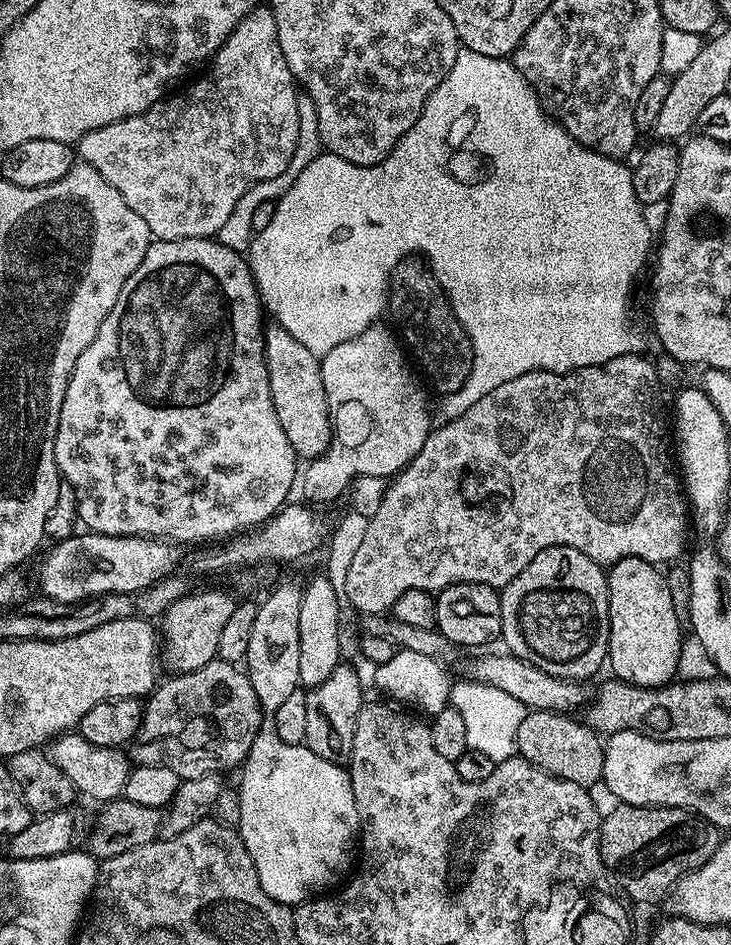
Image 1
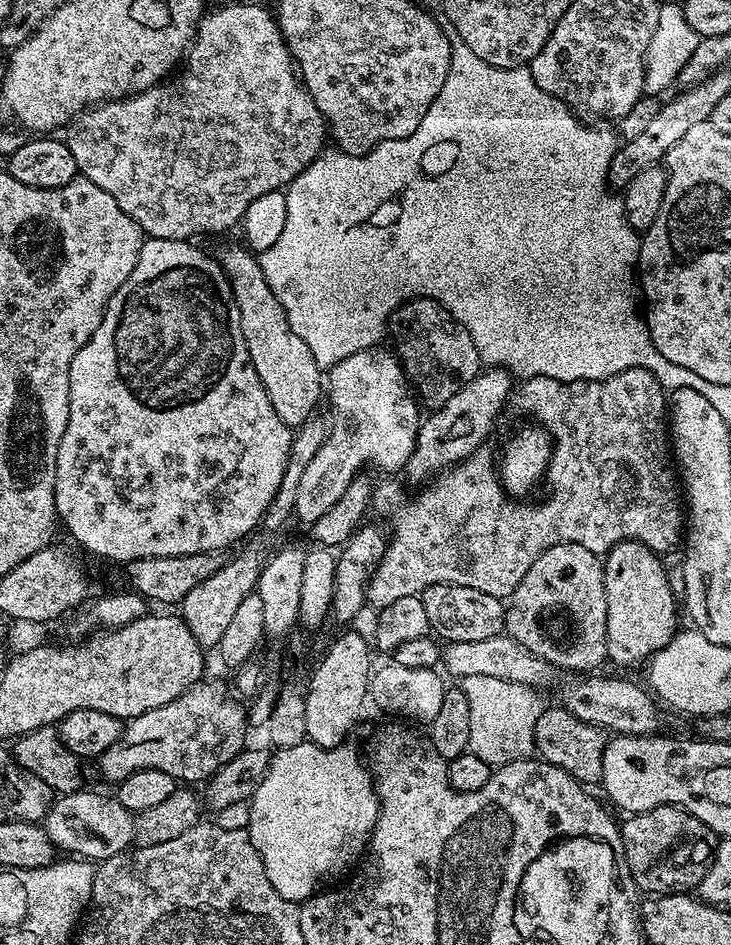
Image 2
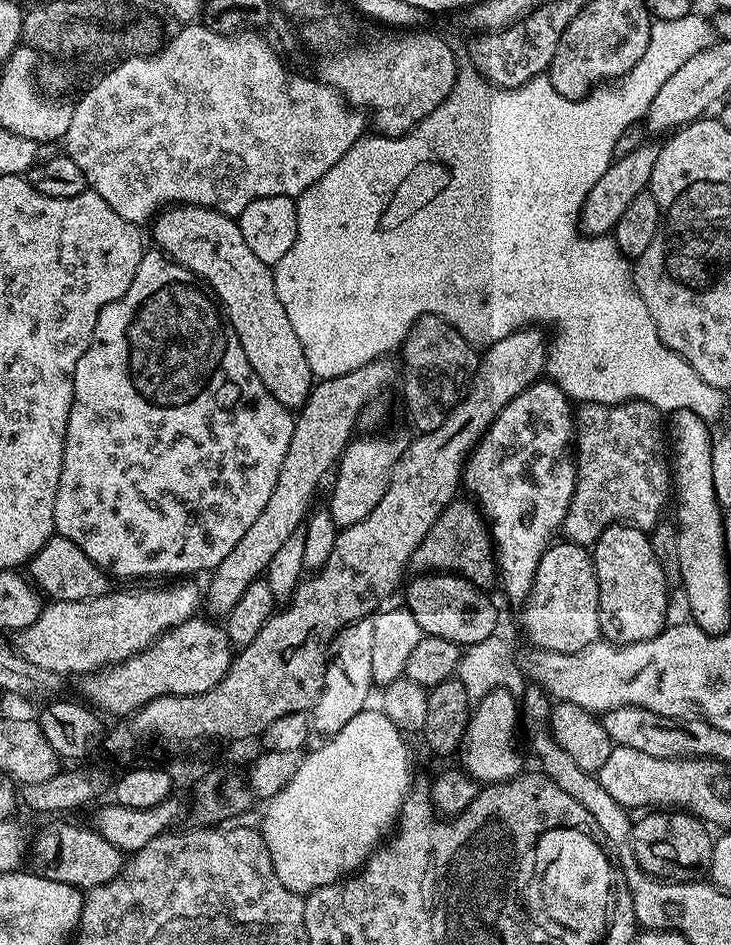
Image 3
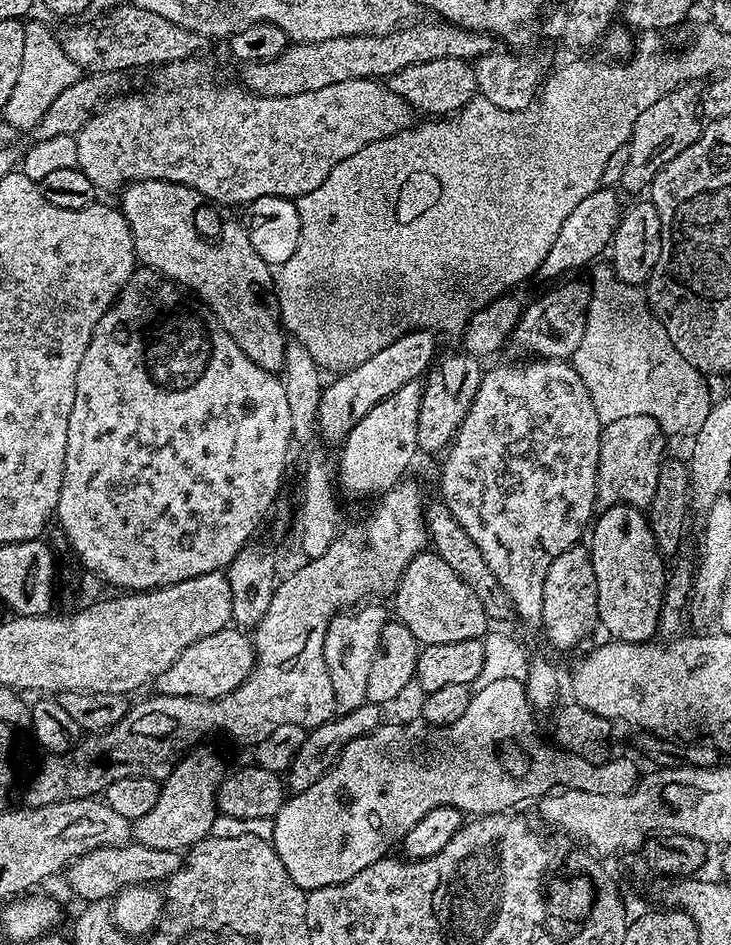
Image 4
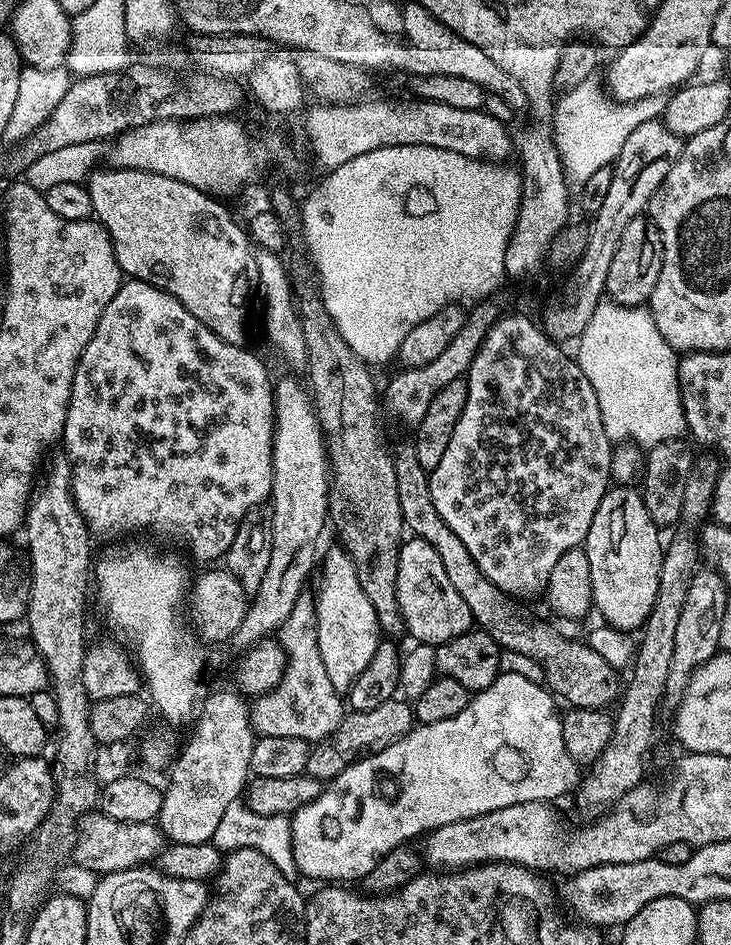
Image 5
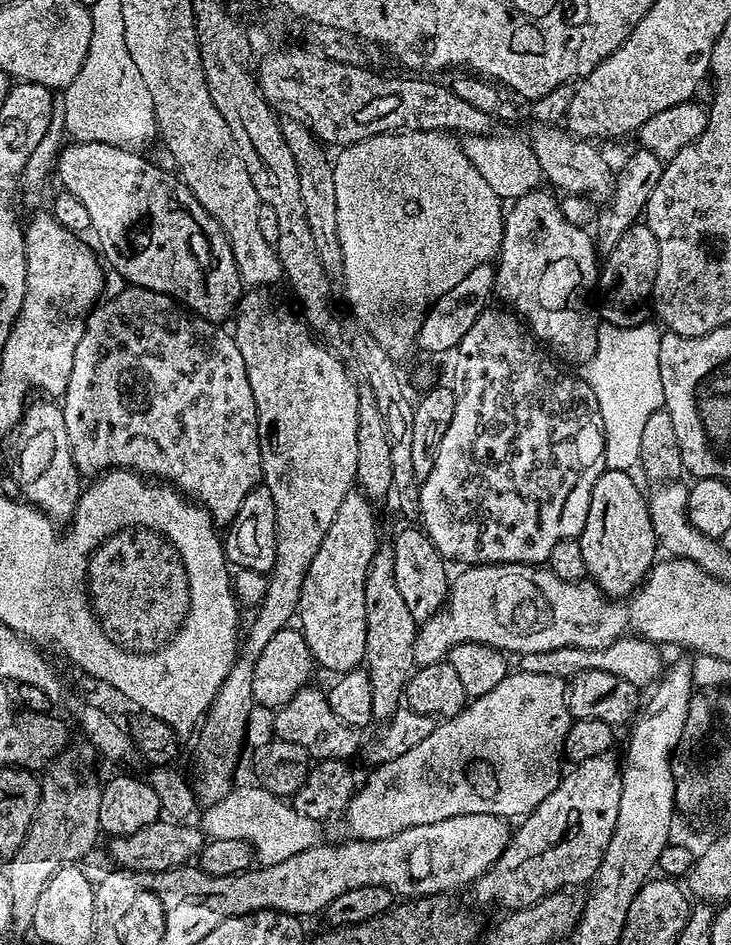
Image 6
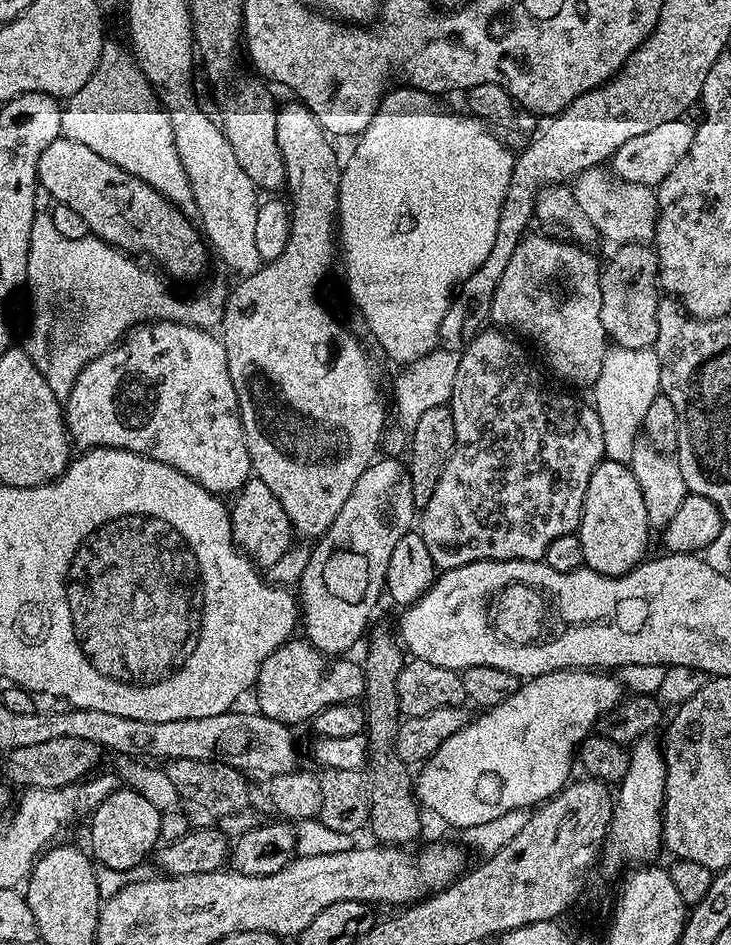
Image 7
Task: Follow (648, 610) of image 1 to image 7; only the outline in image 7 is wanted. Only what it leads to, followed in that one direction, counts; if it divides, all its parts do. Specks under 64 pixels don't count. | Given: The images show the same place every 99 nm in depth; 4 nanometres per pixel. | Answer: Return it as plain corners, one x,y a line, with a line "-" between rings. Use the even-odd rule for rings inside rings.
607,458
601,460
594,474
590,474
578,529
584,564
603,576
624,576
645,559
648,532
650,533
650,525
646,518
646,502
642,502
642,489
638,487
638,478
634,478
631,467

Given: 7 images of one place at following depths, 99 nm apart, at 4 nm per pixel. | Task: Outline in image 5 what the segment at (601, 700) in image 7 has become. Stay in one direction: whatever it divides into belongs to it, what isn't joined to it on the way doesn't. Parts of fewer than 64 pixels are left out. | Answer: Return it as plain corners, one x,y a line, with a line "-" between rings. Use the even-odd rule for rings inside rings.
501,671
500,675
496,677
493,684
484,692
477,692
475,695
469,699
466,710
462,710
462,714
454,714
454,718
446,718
446,722
434,722
433,724
421,724
417,723
411,728
408,733
402,738
398,738
390,746
386,746
380,752
373,752
367,756
362,756
360,759
356,760
350,766
346,766
346,770
342,770
342,774
338,774
333,778
333,780
327,781
323,785
322,791
318,794
316,798
308,805
302,806
297,812
290,816
292,823
292,848
293,848
293,858
296,863
296,871
300,876
309,876
312,880
324,880
320,882
352,882
348,880
356,880
356,882
363,881
366,874
370,874
370,870
374,870
374,866
378,866
378,862
382,862
382,858
386,858
386,854
390,854
396,848
405,847
409,842
417,836
417,838
423,837
425,834
433,832
436,828
441,828
446,826
450,822
458,822
459,820
469,820
475,816
481,816
482,814
490,814
494,810
499,808
505,808
506,806
518,806
522,802
538,802
539,800
545,802
556,802
559,796
564,796
573,791
579,785
582,779
582,768
574,762
574,758
570,758
570,754
566,750
566,746
562,742
562,722
560,721
562,712
561,709
556,709
556,703
558,703
557,697
553,695
551,691
541,682
530,682
530,678
522,678
522,674
514,674
513,672

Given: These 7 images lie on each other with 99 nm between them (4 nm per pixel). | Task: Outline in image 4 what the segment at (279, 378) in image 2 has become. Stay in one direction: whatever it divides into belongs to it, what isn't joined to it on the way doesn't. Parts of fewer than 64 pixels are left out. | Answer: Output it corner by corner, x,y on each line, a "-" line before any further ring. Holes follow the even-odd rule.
142,180
123,189
123,196
122,211
132,231
137,261
143,267
168,277
173,284
179,284
193,297
201,296
196,298
203,301
207,311
216,317
217,324
226,330
226,334
230,334
230,338
234,338
238,350
242,350
250,362
271,374
279,373
286,358
286,332
277,309
270,303
274,292
274,272
269,264
262,262
254,246
250,246
248,231
243,223
239,219
231,220
223,216
221,205
207,200
198,190
181,184

